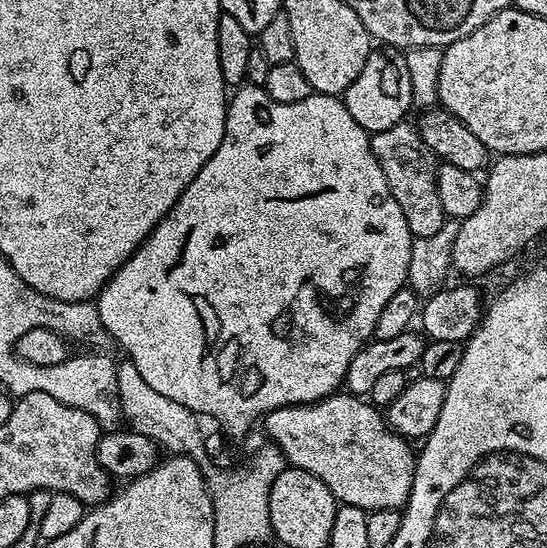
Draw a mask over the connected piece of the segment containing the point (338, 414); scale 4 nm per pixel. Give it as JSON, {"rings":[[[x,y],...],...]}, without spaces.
{"rings":[[[337,393],[329,395],[327,399],[319,399],[317,403],[283,407],[265,415],[262,426],[272,438],[269,439],[271,446],[277,447],[291,466],[306,469],[306,473],[314,473],[314,477],[325,483],[341,504],[360,507],[371,513],[395,511],[408,502],[416,468],[413,444],[404,436],[396,434],[388,426],[385,416],[367,398],[351,393]]]}

